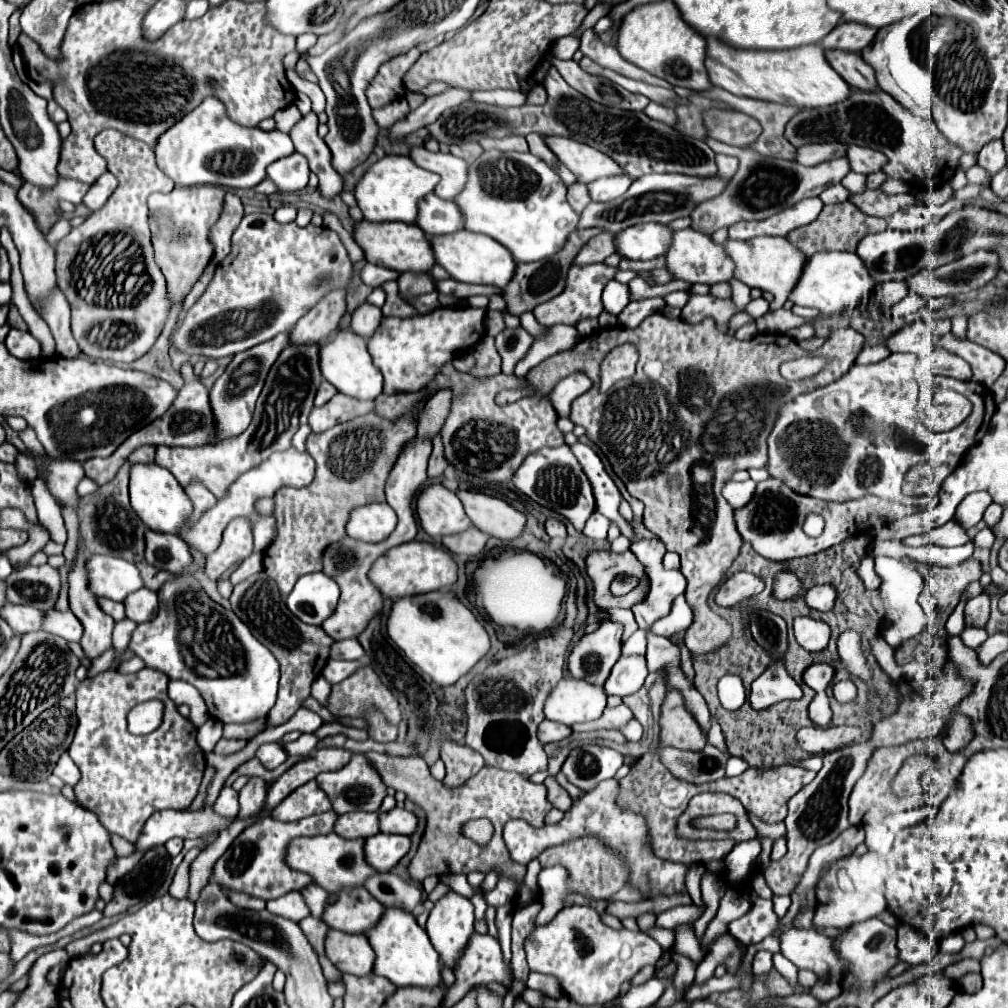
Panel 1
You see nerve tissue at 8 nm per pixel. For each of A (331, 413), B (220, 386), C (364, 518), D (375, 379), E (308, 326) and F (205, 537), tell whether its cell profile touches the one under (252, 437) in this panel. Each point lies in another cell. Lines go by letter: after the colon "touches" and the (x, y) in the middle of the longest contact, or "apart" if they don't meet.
A: touches (309, 414)
B: touches (256, 400)
C: apart
D: touches (319, 361)
E: touches (306, 343)
F: touches (252, 468)

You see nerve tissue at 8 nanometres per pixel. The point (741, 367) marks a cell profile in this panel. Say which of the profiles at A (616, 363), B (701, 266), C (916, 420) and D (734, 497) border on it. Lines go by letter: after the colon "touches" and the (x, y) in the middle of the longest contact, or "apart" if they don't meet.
A: touches (621, 379)
B: apart
C: touches (778, 410)
D: touches (725, 498)

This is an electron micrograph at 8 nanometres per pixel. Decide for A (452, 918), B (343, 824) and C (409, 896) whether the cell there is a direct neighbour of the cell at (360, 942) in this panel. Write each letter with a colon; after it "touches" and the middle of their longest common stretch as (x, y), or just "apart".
A: apart
B: apart
C: apart

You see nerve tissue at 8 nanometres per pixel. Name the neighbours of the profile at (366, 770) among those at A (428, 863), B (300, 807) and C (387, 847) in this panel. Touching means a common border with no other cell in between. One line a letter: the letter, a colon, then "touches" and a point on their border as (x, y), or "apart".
A: touches (375, 770)
B: touches (324, 793)
C: apart

